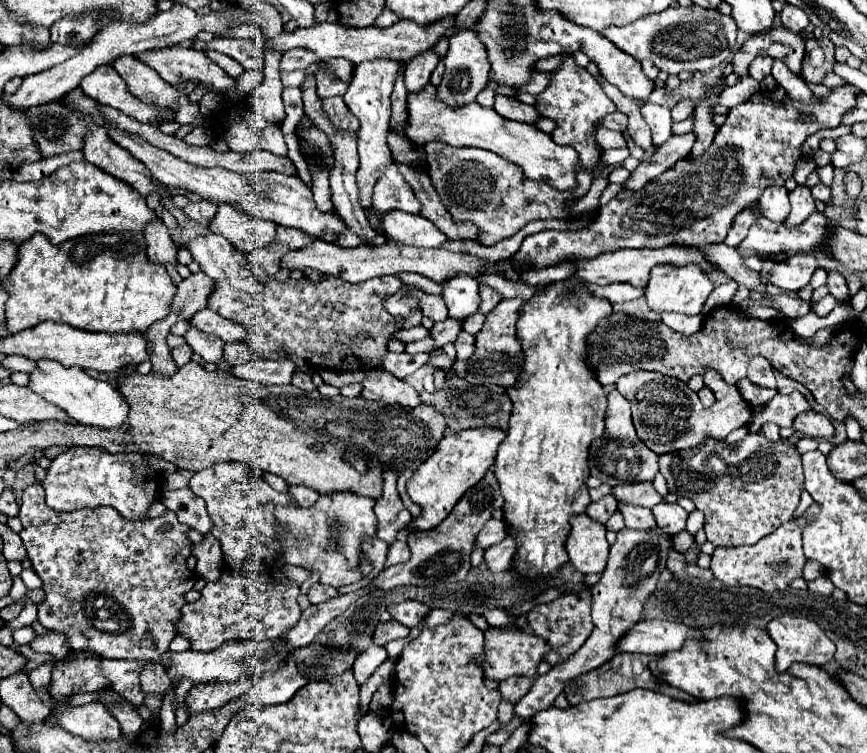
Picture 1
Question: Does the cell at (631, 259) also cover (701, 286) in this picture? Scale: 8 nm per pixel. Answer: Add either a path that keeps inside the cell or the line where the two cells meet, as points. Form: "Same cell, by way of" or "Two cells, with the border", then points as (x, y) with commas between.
Two cells, with the border (644, 289), (646, 283), (648, 283), (651, 268), (658, 265), (674, 264), (675, 266), (686, 266), (696, 264), (709, 274)

